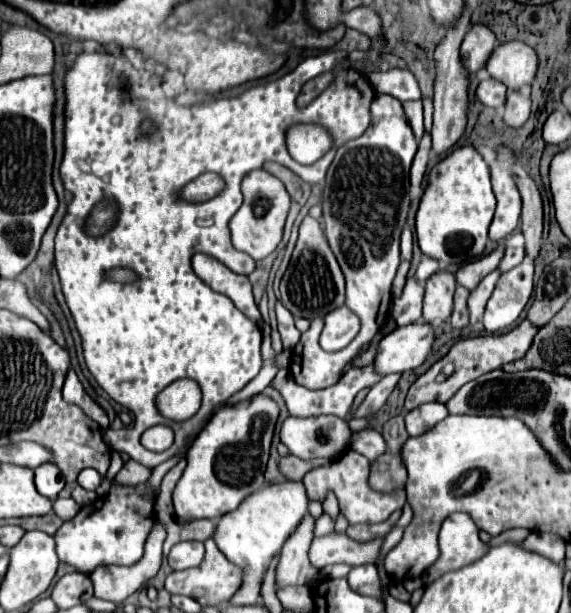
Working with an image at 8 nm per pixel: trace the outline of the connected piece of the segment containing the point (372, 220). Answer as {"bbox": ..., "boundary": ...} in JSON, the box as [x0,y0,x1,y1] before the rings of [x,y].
{"bbox":[291,94,417,388],"boundary":[[[377,94],[371,104],[371,124],[365,130],[363,136],[347,142],[341,146],[327,170],[327,184],[323,188],[323,222],[325,222],[325,234],[329,240],[329,246],[345,274],[347,280],[347,308],[351,308],[359,318],[361,318],[361,330],[355,336],[355,340],[335,352],[329,354],[321,348],[319,337],[323,330],[323,318],[310,320],[310,327],[307,332],[302,333],[301,340],[293,352],[291,360],[291,376],[297,384],[305,384],[305,388],[329,388],[337,382],[337,378],[343,376],[343,368],[349,360],[355,358],[359,348],[363,344],[369,344],[371,338],[379,332],[379,328],[385,324],[389,316],[389,306],[391,306],[391,282],[395,278],[397,266],[399,266],[399,236],[407,218],[409,210],[409,168],[413,162],[413,156],[417,152],[417,140],[411,132],[411,126],[405,118],[401,102],[391,96],[391,94]]]}

